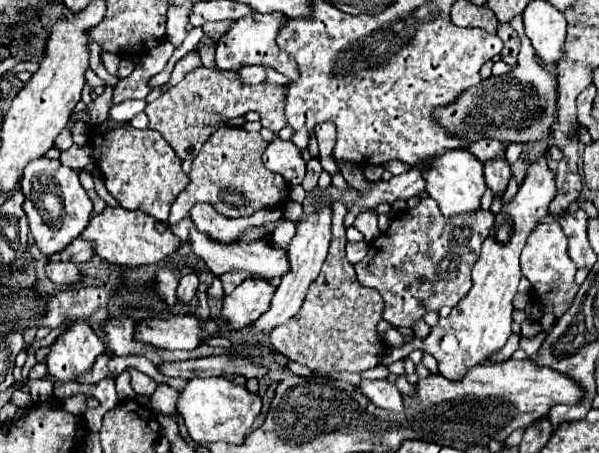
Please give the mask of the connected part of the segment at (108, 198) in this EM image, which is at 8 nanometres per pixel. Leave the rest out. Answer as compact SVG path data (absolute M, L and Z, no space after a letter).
M94 171L96 173L96 177L94 177L94 189L96 189L96 193L110 205L110 207L116 207L118 205L118 201L106 191L106 187L104 187L104 179L102 179L102 173L100 171Z

